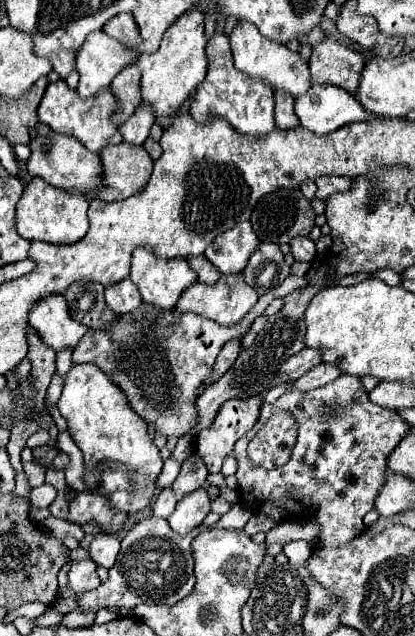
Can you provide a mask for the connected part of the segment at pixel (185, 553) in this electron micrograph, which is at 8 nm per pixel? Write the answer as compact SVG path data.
M149 517L139 521L121 541L121 551L117 563L109 569L109 579L101 583L99 589L87 591L83 597L79 597L79 607L99 611L103 607L121 609L137 607L141 603L175 605L177 601L187 597L195 585L191 541L205 529L207 527L201 525L193 533L181 537L169 527L167 519Z

